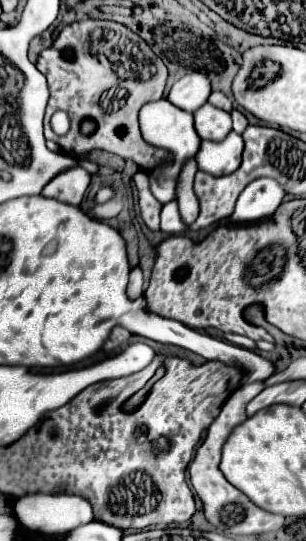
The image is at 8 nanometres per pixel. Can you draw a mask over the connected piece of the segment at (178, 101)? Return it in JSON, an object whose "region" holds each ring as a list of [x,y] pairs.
{"region":[[[189,71],[185,77],[181,77],[169,91],[169,101],[177,105],[183,111],[197,111],[201,105],[205,105],[207,97],[211,93],[209,77],[201,71]]]}

